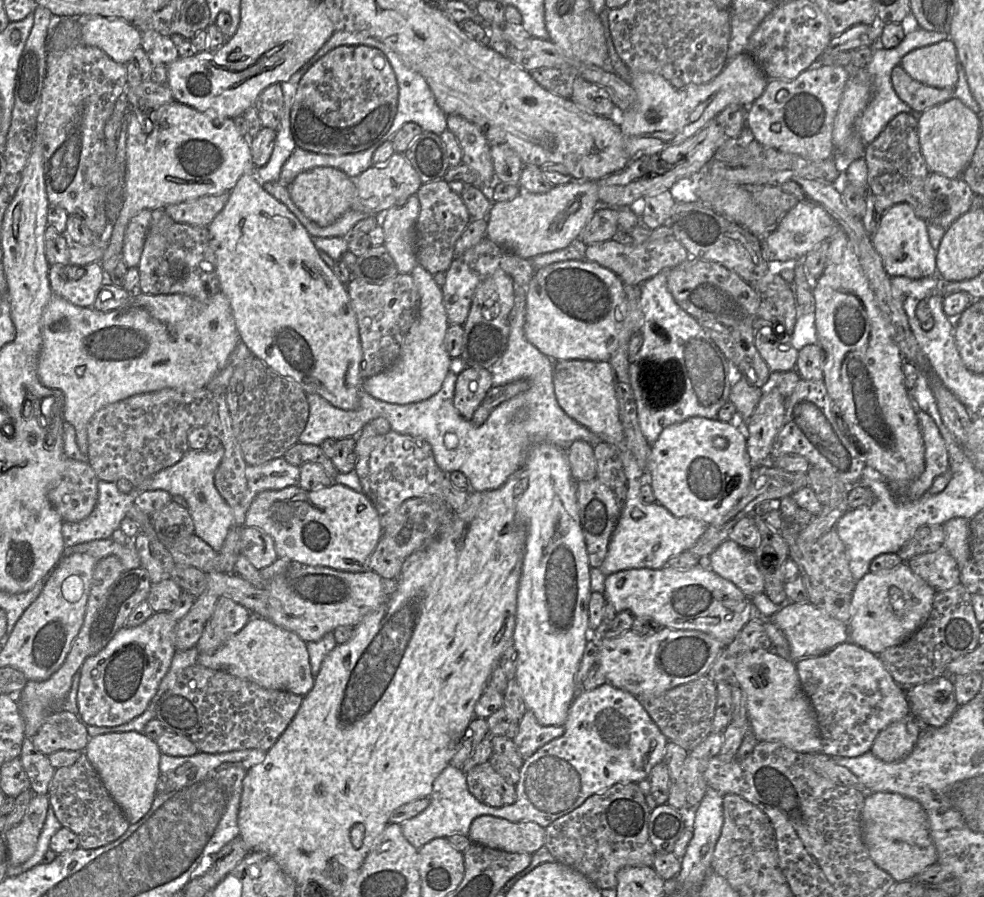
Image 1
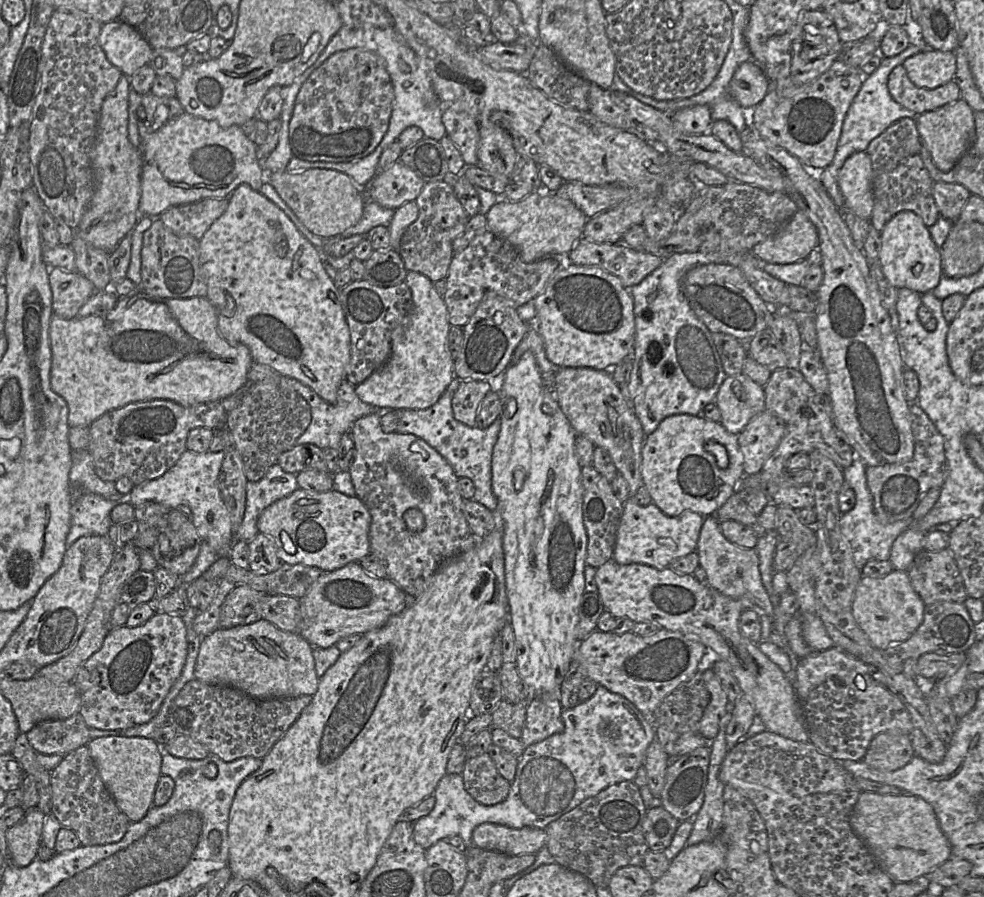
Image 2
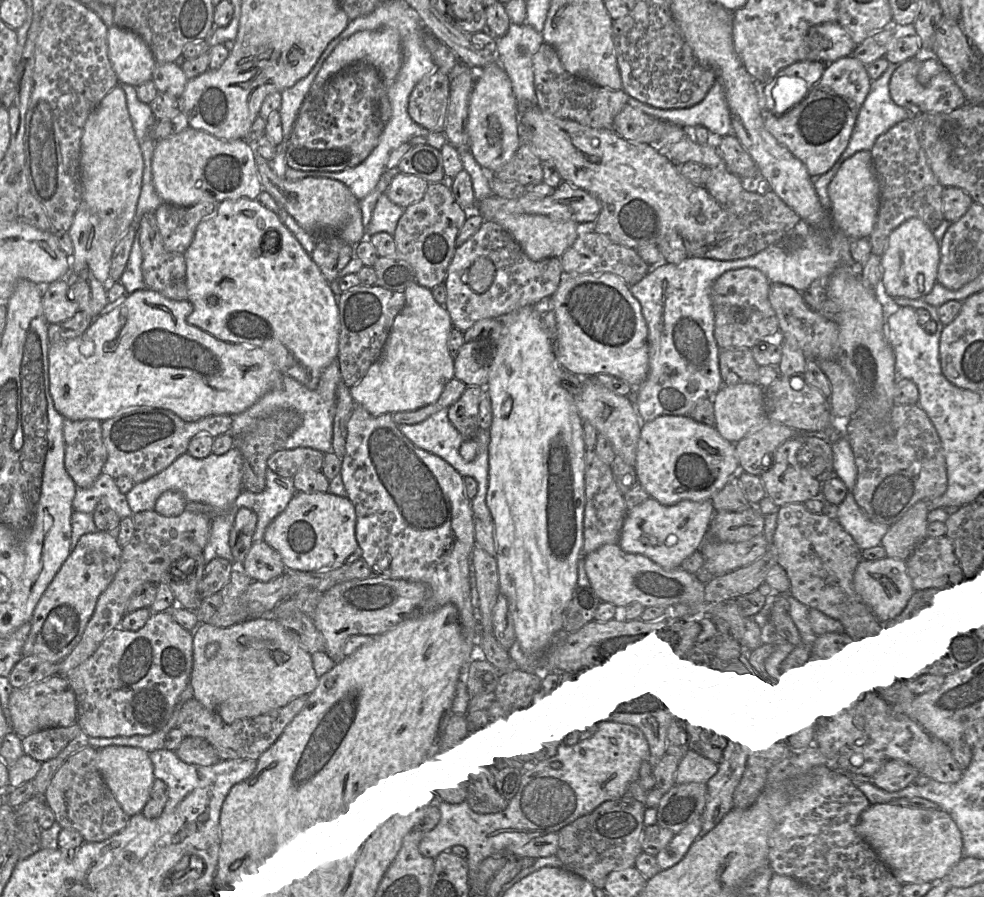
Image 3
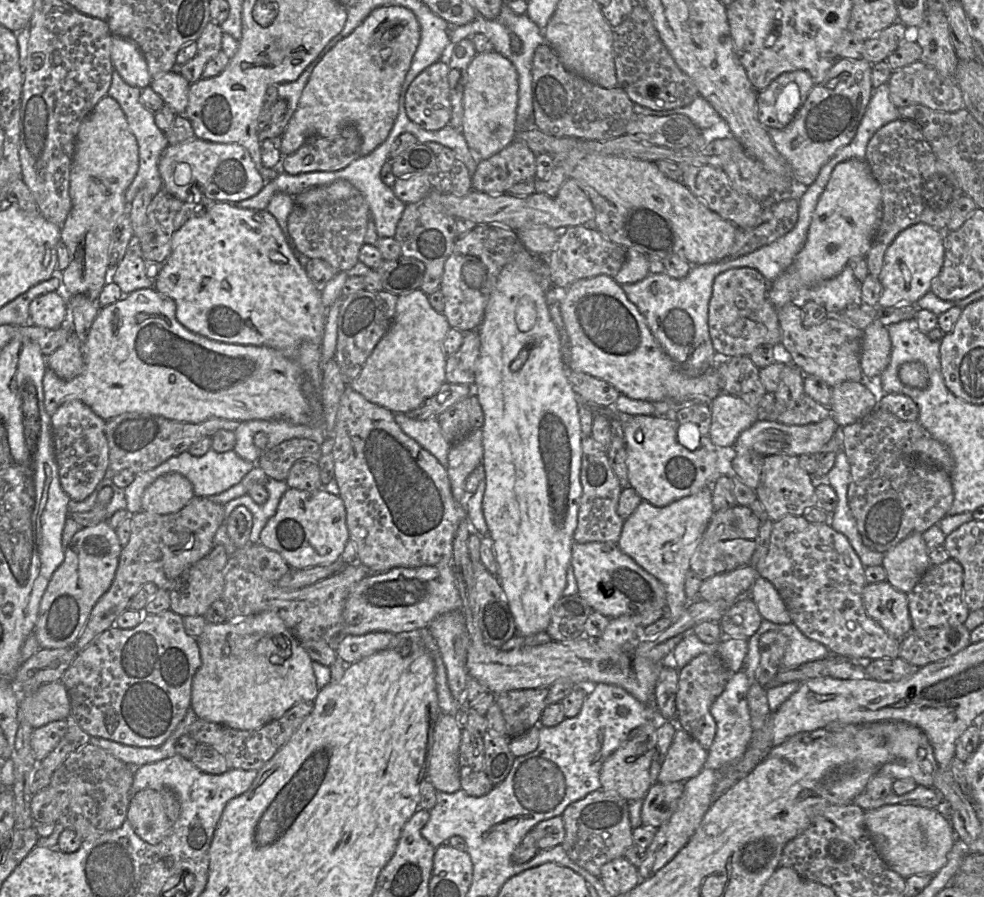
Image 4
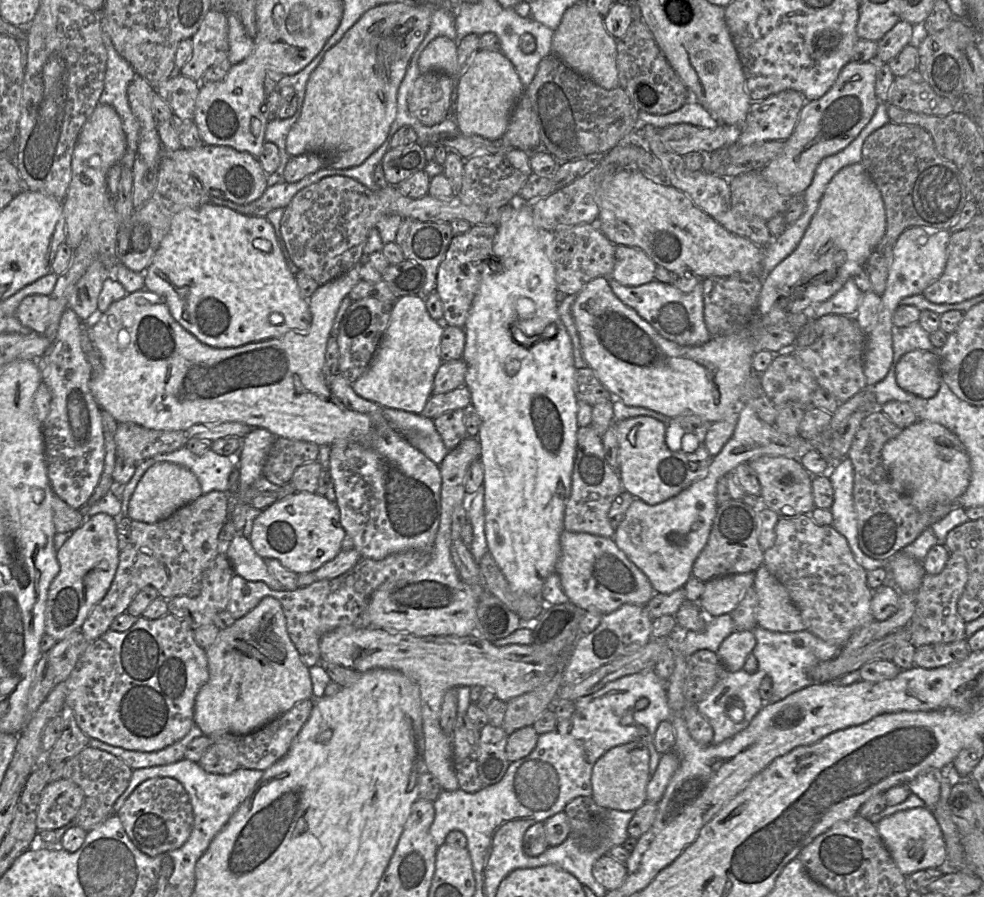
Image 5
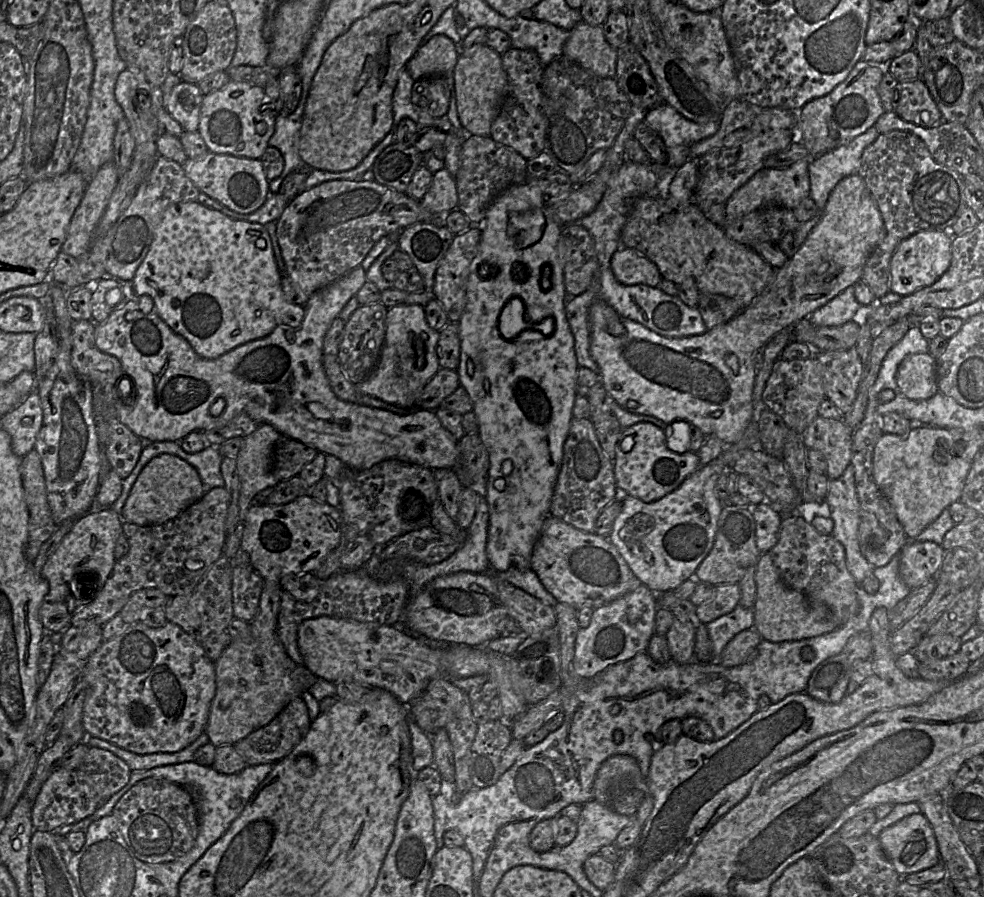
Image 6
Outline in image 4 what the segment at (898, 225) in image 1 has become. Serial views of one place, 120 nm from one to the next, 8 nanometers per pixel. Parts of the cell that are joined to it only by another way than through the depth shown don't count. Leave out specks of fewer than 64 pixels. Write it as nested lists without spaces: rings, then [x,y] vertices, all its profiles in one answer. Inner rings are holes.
[[[914,224],[901,231],[887,248],[879,280],[882,292],[878,305],[892,307],[912,303],[926,295],[933,279],[940,273],[945,255],[945,233],[927,224]]]

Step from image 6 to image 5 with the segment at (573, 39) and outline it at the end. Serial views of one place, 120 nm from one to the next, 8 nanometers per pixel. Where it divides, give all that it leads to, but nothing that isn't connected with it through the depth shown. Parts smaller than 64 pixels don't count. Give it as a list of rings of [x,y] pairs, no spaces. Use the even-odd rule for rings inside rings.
[[[578,1],[563,14],[552,37],[552,52],[577,73],[606,90],[619,86],[616,67],[616,39],[605,29],[603,17],[585,1]]]

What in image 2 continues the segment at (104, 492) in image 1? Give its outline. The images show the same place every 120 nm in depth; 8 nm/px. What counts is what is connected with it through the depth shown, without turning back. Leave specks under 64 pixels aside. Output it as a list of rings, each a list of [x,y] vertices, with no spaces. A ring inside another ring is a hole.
[[[93,493],[83,494],[75,500],[71,506],[71,524],[66,538],[67,547],[71,546],[79,538],[84,536],[108,535],[110,527],[115,525],[111,521],[111,511],[118,504],[117,501],[112,501]]]

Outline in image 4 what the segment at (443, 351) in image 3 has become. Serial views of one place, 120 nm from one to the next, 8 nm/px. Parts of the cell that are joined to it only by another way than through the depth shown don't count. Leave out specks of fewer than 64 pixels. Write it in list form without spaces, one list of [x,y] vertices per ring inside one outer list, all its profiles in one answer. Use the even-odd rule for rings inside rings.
[[[421,288],[398,296],[396,313],[389,330],[349,387],[369,402],[393,413],[409,413],[419,408],[446,383],[447,354],[443,342],[450,328],[447,318],[433,309],[428,295]]]

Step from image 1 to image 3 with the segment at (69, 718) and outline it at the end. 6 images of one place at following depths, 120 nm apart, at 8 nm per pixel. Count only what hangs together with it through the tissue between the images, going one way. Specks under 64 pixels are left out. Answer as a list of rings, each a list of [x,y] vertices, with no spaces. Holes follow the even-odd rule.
[[[77,723],[68,727],[46,728],[22,738],[25,754],[44,763],[55,758],[80,732]]]

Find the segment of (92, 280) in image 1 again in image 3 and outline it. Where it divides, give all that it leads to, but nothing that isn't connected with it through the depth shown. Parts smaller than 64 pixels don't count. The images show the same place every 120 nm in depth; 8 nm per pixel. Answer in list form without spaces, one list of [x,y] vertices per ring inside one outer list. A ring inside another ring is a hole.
[[[62,279],[43,285],[42,307],[48,324],[57,324],[75,316],[79,307],[69,299],[69,293],[69,285]]]

